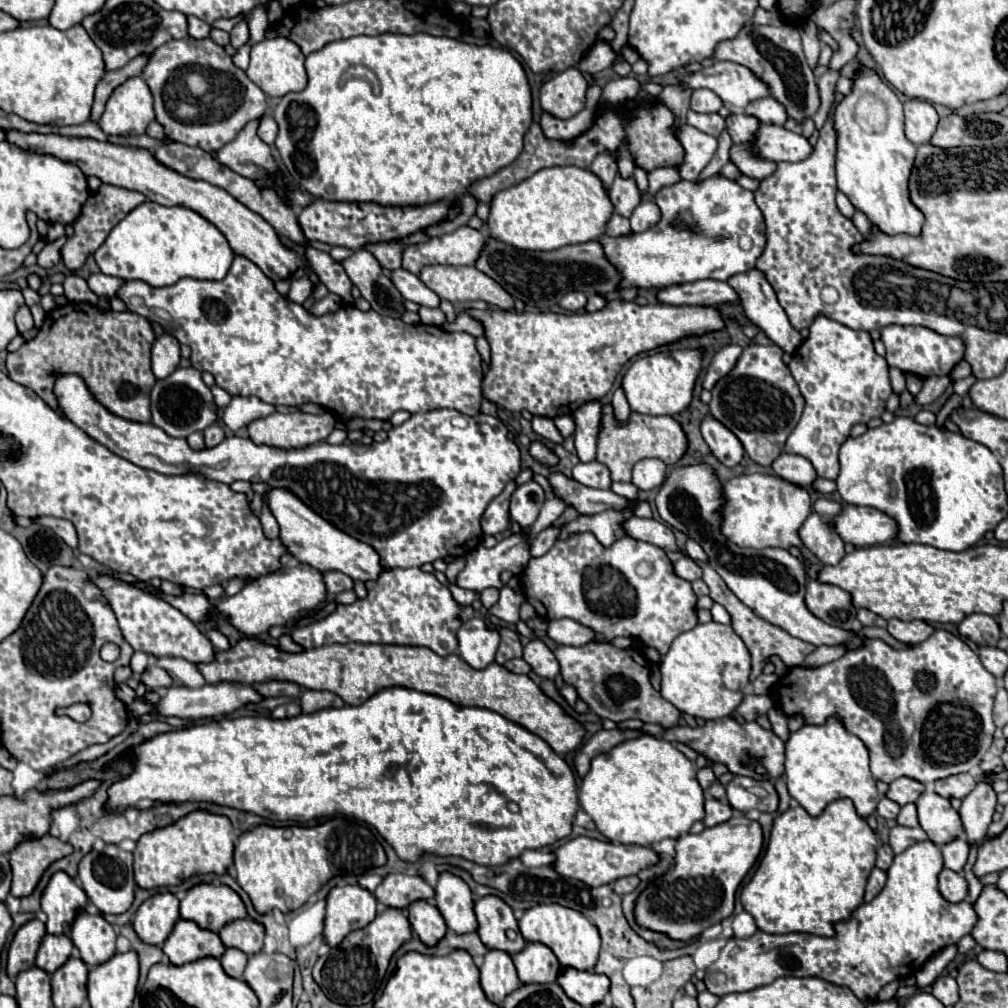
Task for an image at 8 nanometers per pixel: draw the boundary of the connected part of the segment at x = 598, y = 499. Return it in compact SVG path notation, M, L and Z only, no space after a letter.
M560 472L550 474L548 480L554 486L554 494L566 500L578 514L598 514L608 508L620 510L630 504L626 498L614 494L612 490L596 490L596 488L582 486Z

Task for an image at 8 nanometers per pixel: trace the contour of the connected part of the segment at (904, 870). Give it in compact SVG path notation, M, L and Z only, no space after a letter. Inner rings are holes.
M916 842L914 846L906 848L902 854L898 854L888 868L888 880L882 892L870 902L858 906L850 920L836 922L834 930L836 934L832 938L822 938L814 934L766 934L758 930L748 940L734 940L730 938L726 946L720 950L720 958L706 968L704 984L706 988L716 996L726 996L730 992L748 992L760 986L770 984L774 978L780 976L816 976L822 980L828 980L836 986L848 986L856 998L868 1002L874 1000L882 986L886 986L892 980L912 976L918 972L924 962L942 950L946 944L956 944L962 936L970 934L972 928L978 922L978 916L970 904L948 904L940 890L938 890L938 874L944 868L942 852L940 848L930 842Z

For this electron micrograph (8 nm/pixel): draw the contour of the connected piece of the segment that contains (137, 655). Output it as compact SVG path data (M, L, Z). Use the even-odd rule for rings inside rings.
M134 652L132 662L130 662L130 668L132 668L134 676L140 676L140 674L148 668L148 664L146 664L146 654L144 654L144 652Z

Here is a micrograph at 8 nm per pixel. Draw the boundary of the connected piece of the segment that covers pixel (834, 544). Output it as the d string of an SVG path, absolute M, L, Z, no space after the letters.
M812 512L800 528L800 538L804 546L822 562L838 564L844 558L844 540L836 534L834 526L820 514Z

